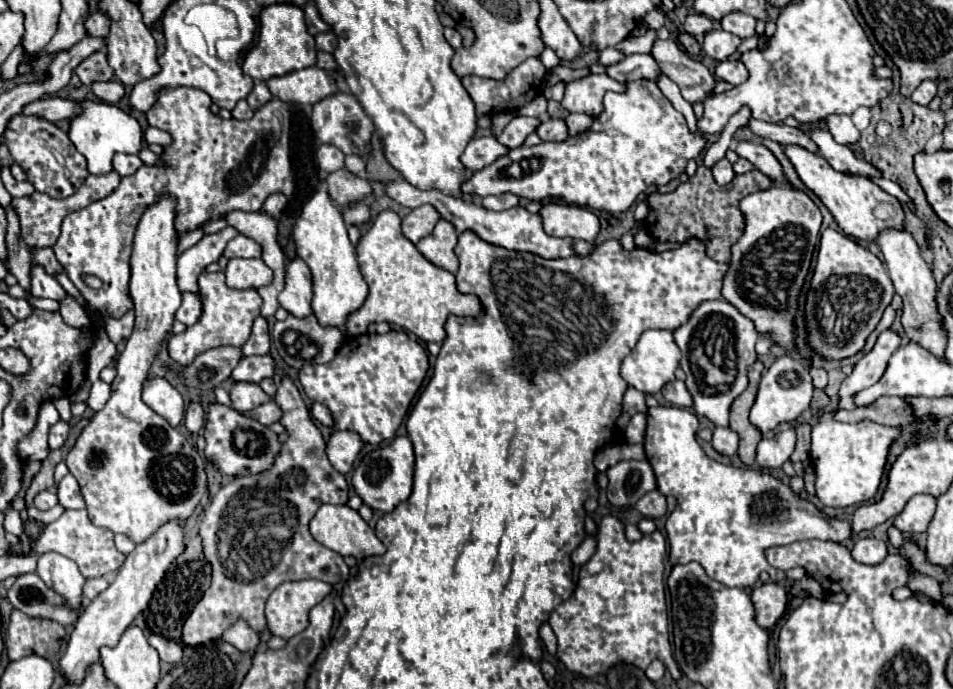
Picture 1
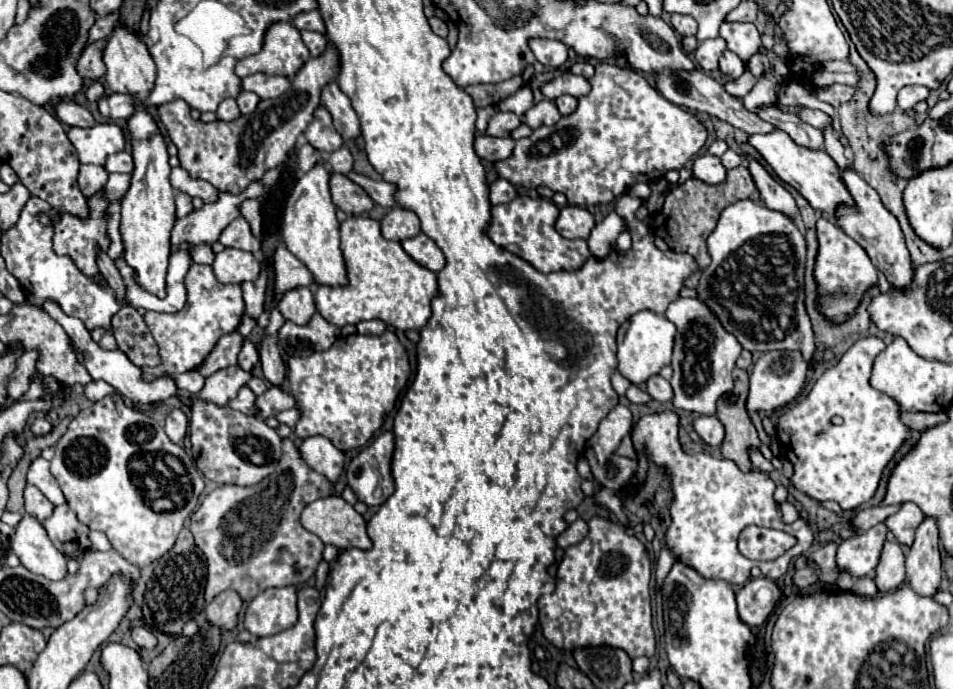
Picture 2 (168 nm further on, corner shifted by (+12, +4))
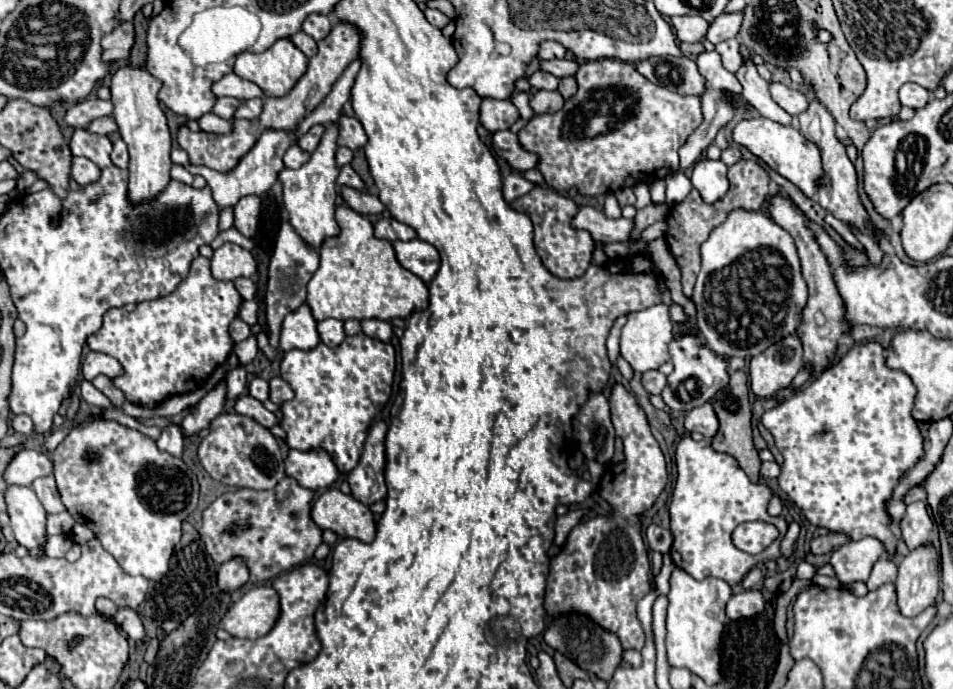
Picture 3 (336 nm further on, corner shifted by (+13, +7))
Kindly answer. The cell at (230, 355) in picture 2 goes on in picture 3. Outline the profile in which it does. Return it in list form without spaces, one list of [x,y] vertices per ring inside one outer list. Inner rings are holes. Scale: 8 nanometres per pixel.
[[[236,317],[232,321],[232,325],[230,325],[230,335],[232,335],[232,339],[236,343],[240,343],[240,341],[244,341],[244,339],[250,337],[250,325],[246,321],[242,321],[240,317]]]

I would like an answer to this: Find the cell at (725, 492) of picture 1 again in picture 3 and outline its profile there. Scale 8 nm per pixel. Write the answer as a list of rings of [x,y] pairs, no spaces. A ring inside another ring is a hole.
[[[691,433],[682,435],[675,452],[677,479],[674,501],[670,503],[670,531],[674,543],[670,557],[676,567],[702,581],[706,577],[724,579],[728,585],[736,585],[744,575],[760,561],[776,561],[780,557],[780,541],[786,533],[786,521],[770,517],[766,507],[772,497],[768,485],[750,483],[738,461],[726,453],[712,449],[710,441],[694,441]],[[744,521],[766,521],[778,527],[778,539],[758,555],[734,549],[732,531]]]

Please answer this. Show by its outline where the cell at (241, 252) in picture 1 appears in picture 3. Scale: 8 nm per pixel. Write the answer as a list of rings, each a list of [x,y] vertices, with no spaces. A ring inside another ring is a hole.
[[[246,195],[242,197],[236,207],[234,207],[234,227],[246,235],[246,237],[254,237],[256,235],[256,227],[258,227],[258,215],[260,215],[260,197],[256,195]]]

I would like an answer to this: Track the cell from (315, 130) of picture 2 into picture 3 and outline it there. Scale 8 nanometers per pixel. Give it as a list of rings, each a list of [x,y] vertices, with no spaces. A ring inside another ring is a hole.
[[[314,125],[306,135],[302,135],[302,137],[298,139],[298,145],[300,145],[304,151],[312,153],[312,151],[318,147],[318,141],[322,139],[322,133],[324,133],[324,127],[322,127],[322,125]]]

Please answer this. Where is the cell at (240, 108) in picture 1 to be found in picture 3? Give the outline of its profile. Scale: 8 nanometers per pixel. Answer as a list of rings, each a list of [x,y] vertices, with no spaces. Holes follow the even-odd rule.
[[[220,97],[220,99],[216,99],[212,111],[218,117],[222,117],[222,119],[232,119],[234,117],[234,111],[238,109],[238,105],[240,105],[240,101],[234,99],[234,97]]]

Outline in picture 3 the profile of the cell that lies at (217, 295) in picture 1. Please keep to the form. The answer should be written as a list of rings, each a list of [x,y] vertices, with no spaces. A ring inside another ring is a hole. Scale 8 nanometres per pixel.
[[[200,255],[190,263],[186,279],[180,281],[180,285],[168,295],[168,299],[142,301],[134,311],[124,311],[122,307],[108,309],[104,313],[100,331],[96,335],[90,335],[86,343],[92,351],[102,351],[118,359],[124,373],[114,377],[112,383],[124,393],[126,401],[146,409],[156,409],[164,399],[172,395],[184,395],[200,389],[214,373],[214,369],[226,361],[234,347],[234,341],[228,335],[228,325],[236,319],[240,305],[242,297],[234,289],[234,283],[214,279],[210,273],[210,261]]]

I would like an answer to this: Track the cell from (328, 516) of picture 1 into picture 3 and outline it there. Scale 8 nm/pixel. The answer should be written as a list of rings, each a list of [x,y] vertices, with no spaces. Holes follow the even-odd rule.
[[[328,489],[312,507],[312,519],[320,529],[332,529],[338,537],[354,537],[364,543],[374,541],[376,523],[368,505],[344,495],[340,489]]]

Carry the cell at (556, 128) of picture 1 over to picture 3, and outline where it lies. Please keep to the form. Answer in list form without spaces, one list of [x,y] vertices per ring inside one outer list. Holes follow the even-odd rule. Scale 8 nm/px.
[[[536,91],[530,99],[534,113],[556,113],[564,105],[564,97],[558,91]]]

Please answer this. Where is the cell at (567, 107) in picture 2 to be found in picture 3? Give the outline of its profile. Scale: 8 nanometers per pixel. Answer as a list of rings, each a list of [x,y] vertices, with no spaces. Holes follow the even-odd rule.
[[[570,75],[570,77],[560,77],[560,85],[558,85],[558,91],[568,99],[576,93],[576,77]]]

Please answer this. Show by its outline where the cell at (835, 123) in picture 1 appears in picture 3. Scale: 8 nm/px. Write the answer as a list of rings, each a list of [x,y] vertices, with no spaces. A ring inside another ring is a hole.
[[[770,83],[770,95],[772,99],[790,115],[798,115],[806,109],[808,99],[794,87],[786,87],[782,83]]]

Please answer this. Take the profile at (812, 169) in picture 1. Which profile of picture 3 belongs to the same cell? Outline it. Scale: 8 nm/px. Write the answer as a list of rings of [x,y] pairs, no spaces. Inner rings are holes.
[[[754,115],[750,119],[742,119],[732,129],[732,139],[754,153],[758,159],[762,159],[768,167],[778,171],[782,177],[792,181],[804,195],[812,197],[816,193],[816,179],[822,177],[822,159],[818,147],[812,141],[804,139],[802,133],[792,125],[782,125],[772,119]]]

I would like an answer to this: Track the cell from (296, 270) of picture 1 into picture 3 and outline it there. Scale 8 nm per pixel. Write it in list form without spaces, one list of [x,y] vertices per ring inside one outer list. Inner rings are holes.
[[[300,305],[294,313],[286,315],[280,331],[280,349],[290,351],[290,349],[300,349],[300,351],[310,351],[320,343],[318,331],[316,331],[316,321],[310,313],[308,305]]]

